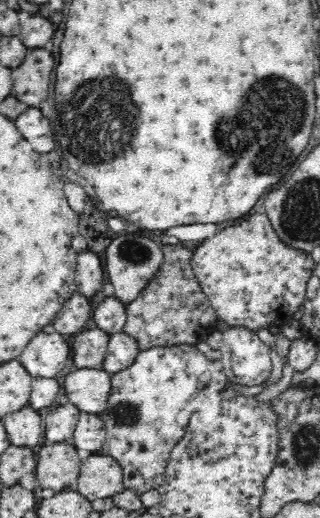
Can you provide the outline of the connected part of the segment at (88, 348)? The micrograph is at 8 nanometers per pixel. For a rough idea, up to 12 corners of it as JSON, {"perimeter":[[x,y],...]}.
{"perimeter":[[98,328],[71,337],[76,369],[103,369],[109,335]]}

